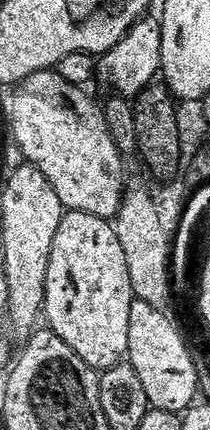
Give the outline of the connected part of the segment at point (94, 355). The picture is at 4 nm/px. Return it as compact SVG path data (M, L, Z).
M65 212L54 235L46 271L42 313L46 319L48 316L51 331L93 369L106 370L128 352L133 300L130 268L115 228L102 217Z

